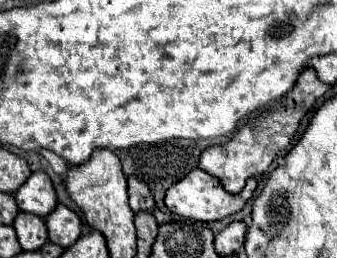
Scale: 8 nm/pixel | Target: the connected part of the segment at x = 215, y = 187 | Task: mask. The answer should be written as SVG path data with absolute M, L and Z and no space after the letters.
M193 169L193 173L187 173L181 181L177 181L177 185L171 185L167 191L165 191L165 207L175 213L175 215L181 215L181 217L187 217L187 219L193 219L193 221L203 221L203 223L209 223L209 221L217 221L217 219L223 219L231 213L237 213L243 209L243 205L249 201L249 197L253 195L257 187L257 181L255 179L249 179L245 183L245 189L237 195L231 195L223 189L223 185L219 183L217 177L209 175L207 171L203 169Z

